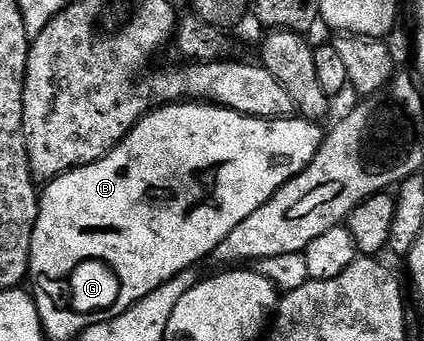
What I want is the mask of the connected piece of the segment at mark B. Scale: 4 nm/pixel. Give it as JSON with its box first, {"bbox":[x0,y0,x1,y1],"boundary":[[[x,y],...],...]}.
{"bbox":[30,101,325,309],"boundary":[[[184,101],[181,103],[168,103],[156,106],[147,112],[142,119],[136,123],[135,127],[123,138],[118,145],[106,155],[104,159],[98,159],[96,163],[90,163],[84,167],[74,167],[72,171],[67,171],[64,175],[58,175],[56,179],[50,180],[46,184],[47,188],[42,188],[39,197],[39,212],[35,218],[35,228],[31,238],[31,266],[30,274],[35,279],[49,277],[55,279],[58,275],[63,275],[63,271],[71,271],[79,259],[91,259],[91,255],[99,255],[99,259],[111,259],[115,263],[115,271],[123,275],[123,307],[129,309],[141,297],[153,293],[153,289],[158,287],[166,288],[173,277],[177,277],[182,271],[190,271],[203,258],[210,256],[265,201],[269,201],[280,191],[285,184],[297,173],[301,173],[313,161],[313,157],[319,151],[325,138],[324,128],[319,128],[318,122],[306,117],[292,117],[289,119],[251,119],[248,115],[242,115],[236,111],[231,111],[228,107],[217,107],[202,101]]]}

